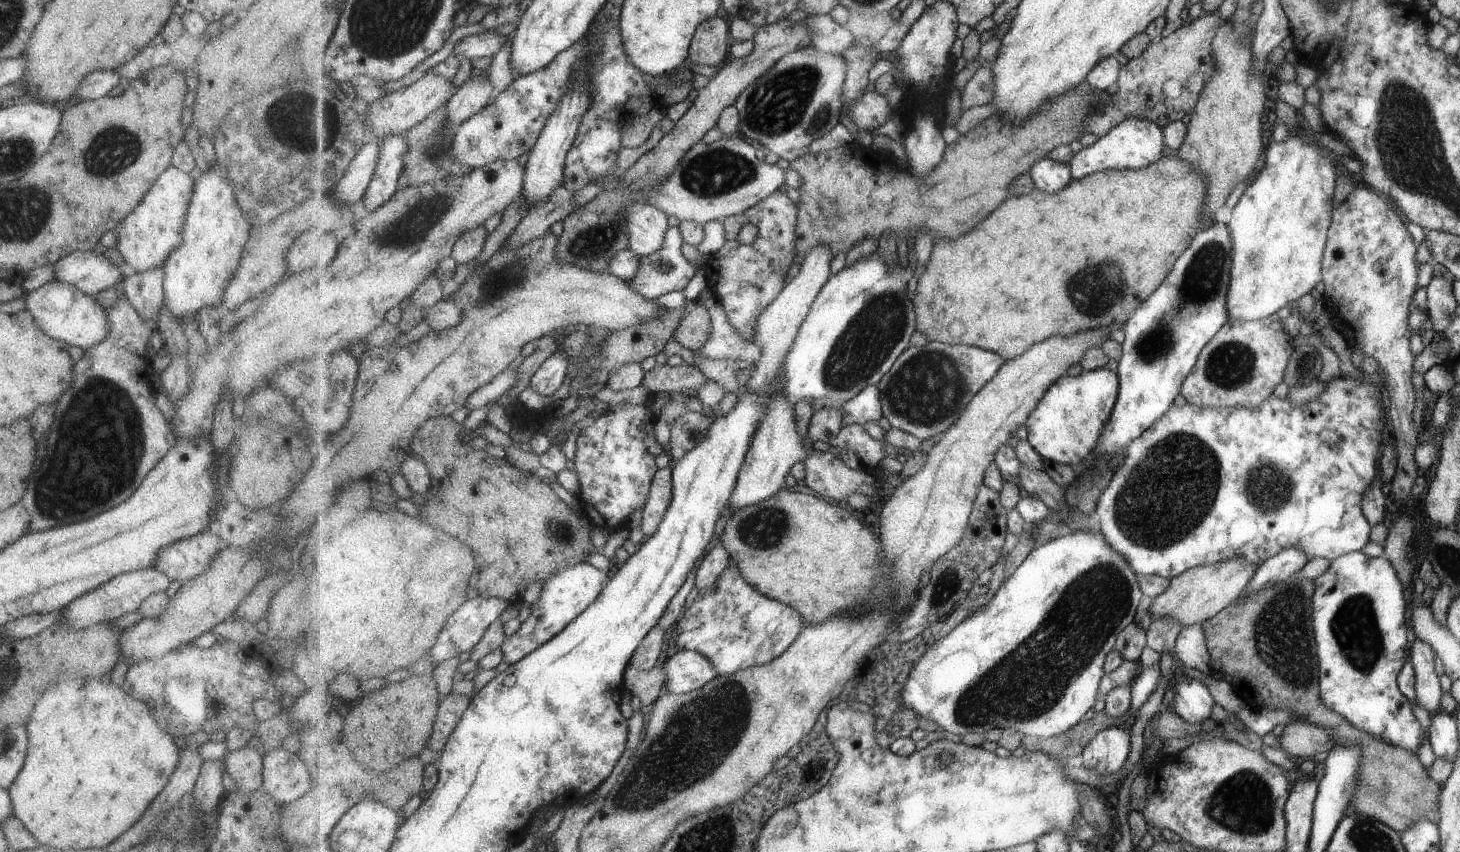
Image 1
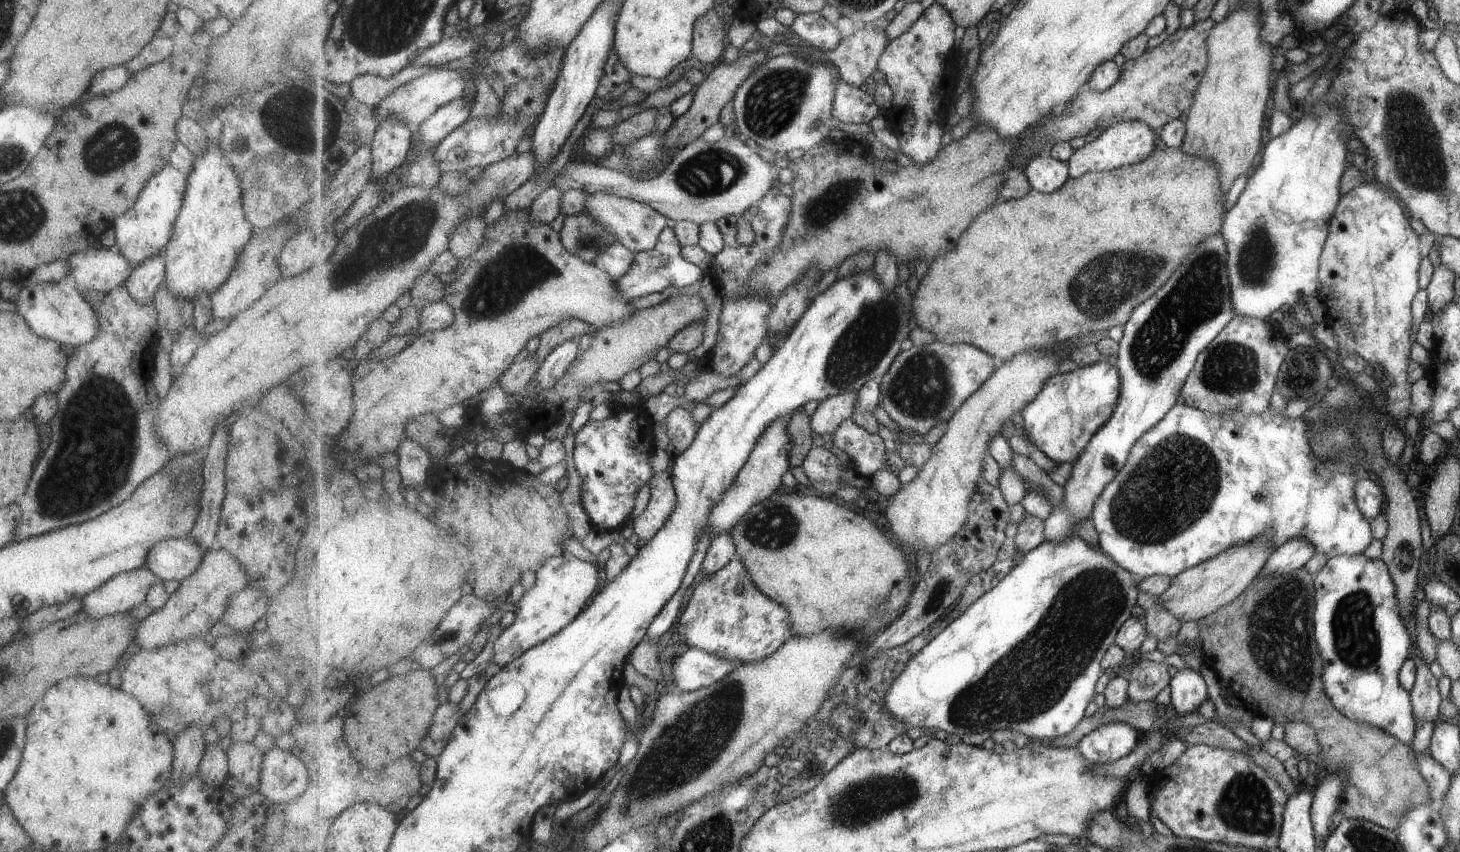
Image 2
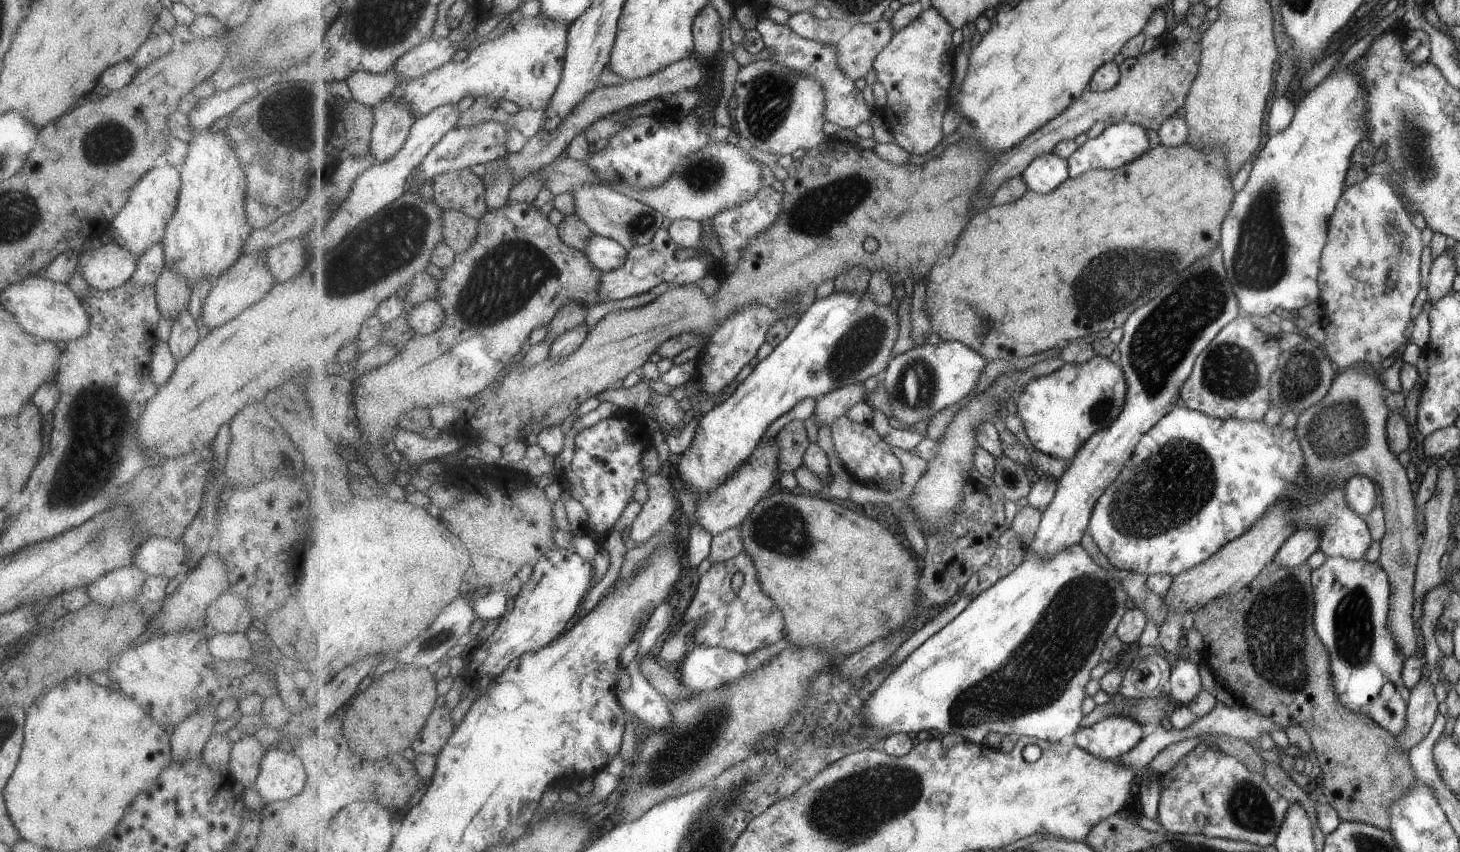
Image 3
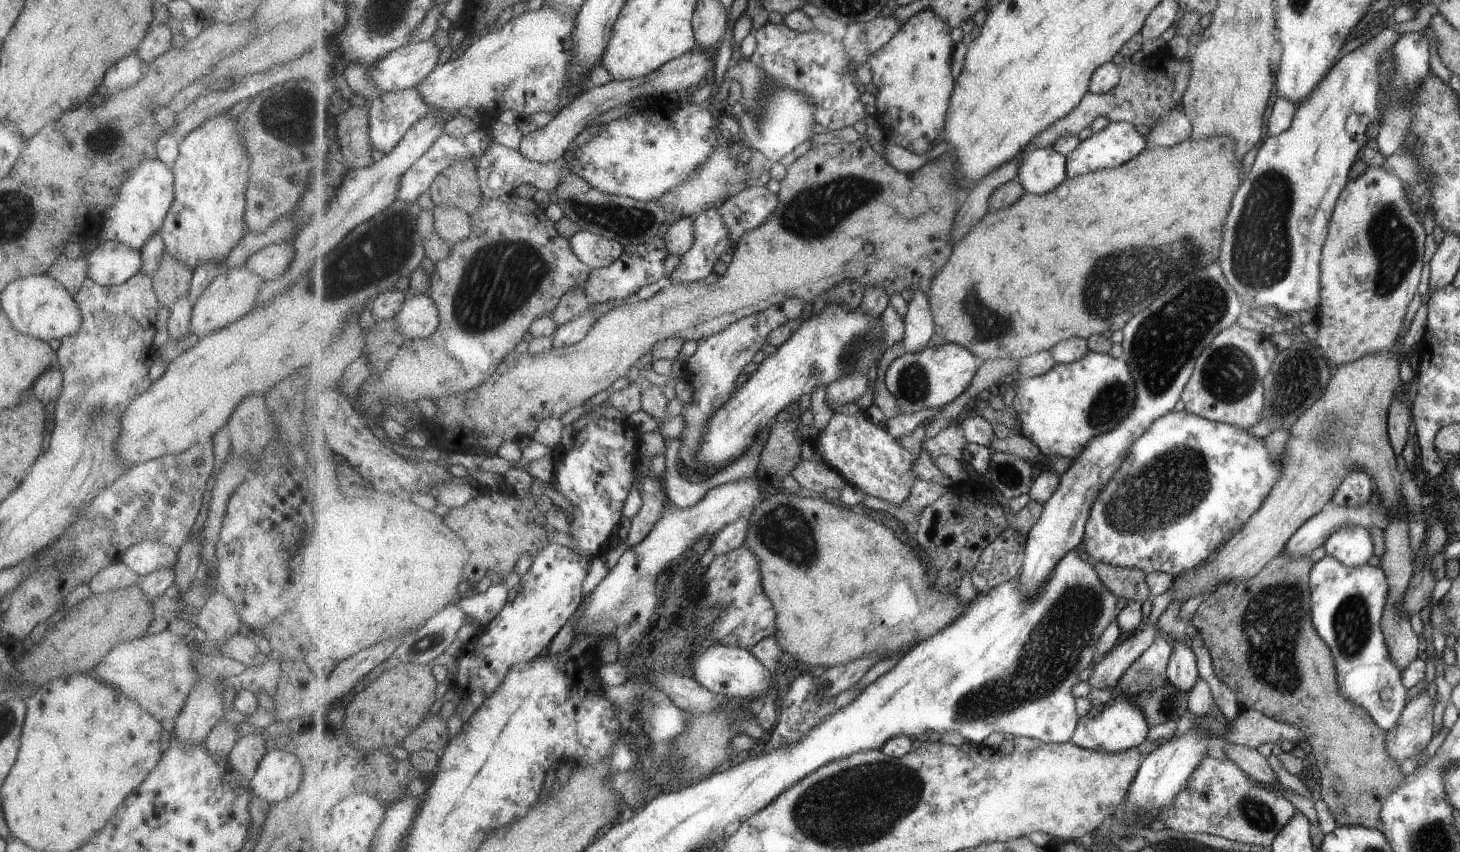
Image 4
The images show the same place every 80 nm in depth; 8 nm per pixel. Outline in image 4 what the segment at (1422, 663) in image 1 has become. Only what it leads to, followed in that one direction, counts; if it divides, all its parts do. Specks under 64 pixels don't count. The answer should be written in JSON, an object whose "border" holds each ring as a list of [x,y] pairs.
{"border":[[[1424,689],[1406,703],[1398,723],[1386,732],[1386,751],[1401,763],[1425,749],[1434,735],[1433,700]]]}

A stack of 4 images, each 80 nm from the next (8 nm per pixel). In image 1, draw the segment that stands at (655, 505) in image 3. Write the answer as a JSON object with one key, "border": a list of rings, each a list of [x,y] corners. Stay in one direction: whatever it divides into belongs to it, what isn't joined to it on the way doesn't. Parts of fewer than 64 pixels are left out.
{"border":[[[667,465],[654,476],[654,484],[650,498],[643,509],[643,516],[639,528],[643,534],[652,537],[665,518],[671,506],[674,495],[673,469]]]}

